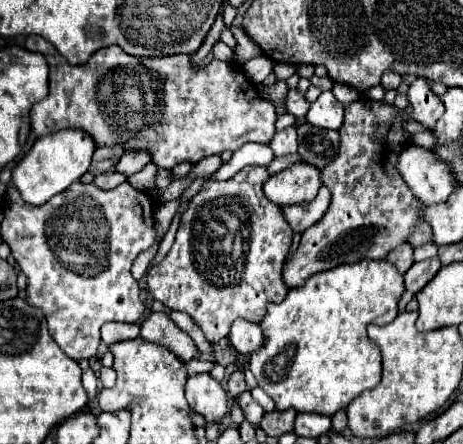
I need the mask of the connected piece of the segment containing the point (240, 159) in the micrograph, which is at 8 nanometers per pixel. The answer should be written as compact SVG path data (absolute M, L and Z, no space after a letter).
M249 142L249 144L241 146L237 152L233 152L231 160L221 164L221 168L211 175L207 182L231 178L235 172L239 172L247 164L263 164L263 166L267 166L273 158L275 158L275 154L273 154L273 150L267 144Z

